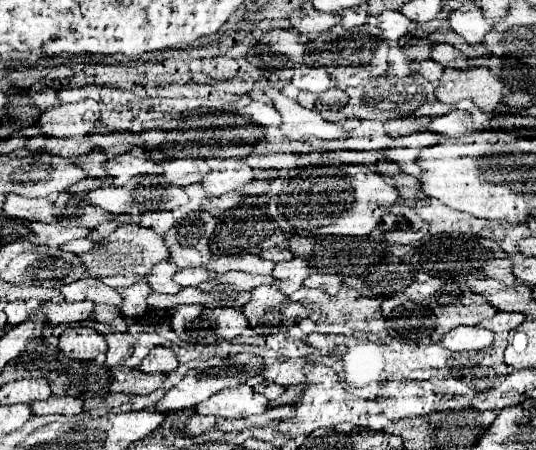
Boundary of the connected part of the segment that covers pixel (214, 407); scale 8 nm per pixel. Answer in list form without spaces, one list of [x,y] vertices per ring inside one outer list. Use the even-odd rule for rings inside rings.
[[[240,385],[232,389],[218,391],[210,399],[196,405],[200,415],[214,415],[226,419],[240,419],[260,415],[268,409],[268,399],[256,393],[250,385]]]

